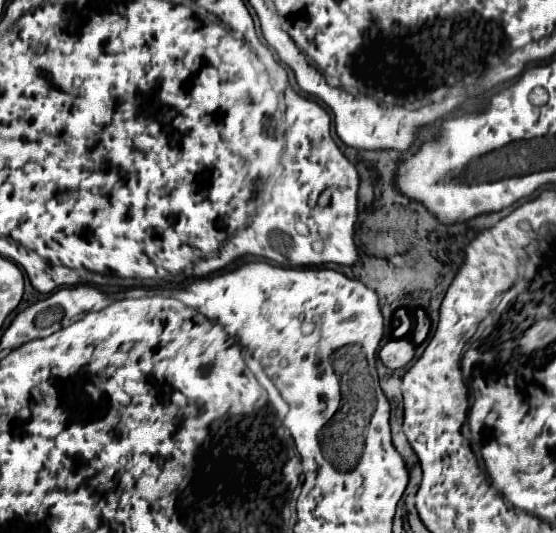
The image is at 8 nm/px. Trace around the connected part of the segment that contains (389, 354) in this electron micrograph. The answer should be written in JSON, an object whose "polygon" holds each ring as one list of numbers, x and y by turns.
{"polygon":[[399,338,399,340,389,340,381,350,379,358,387,368,403,368,405,364,411,362,415,354,415,346,409,338]]}

